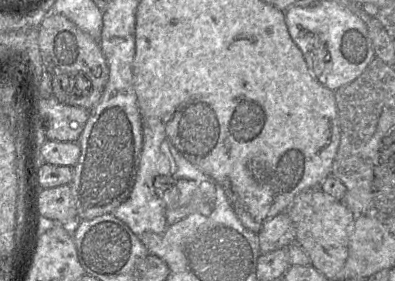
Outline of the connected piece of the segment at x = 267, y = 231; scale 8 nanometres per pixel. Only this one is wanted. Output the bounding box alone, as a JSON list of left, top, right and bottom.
[257,212,295,253]

